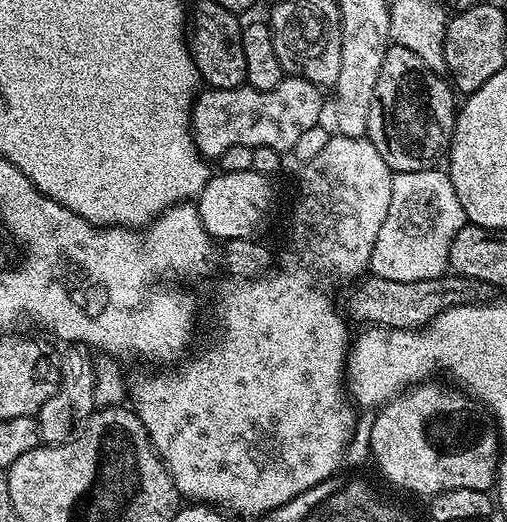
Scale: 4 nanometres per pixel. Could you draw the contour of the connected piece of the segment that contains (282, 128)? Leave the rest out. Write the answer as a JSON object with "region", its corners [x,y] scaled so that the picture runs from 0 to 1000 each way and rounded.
{"region":[[[564,144],[535,174],[509,174],[503,167],[479,163],[458,170],[393,172],[383,203],[375,207],[375,251],[383,257],[383,276],[393,297],[406,308],[428,308],[442,285],[458,285],[458,278],[489,278],[491,282],[527,282],[558,293],[578,291],[586,266],[604,249],[629,241],[635,220],[637,169],[615,155],[594,151],[582,144]]]}

